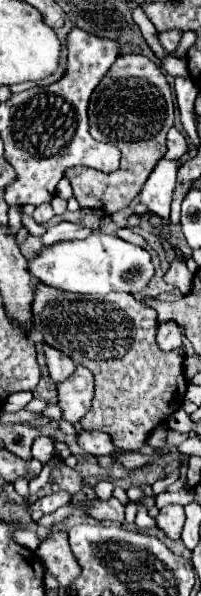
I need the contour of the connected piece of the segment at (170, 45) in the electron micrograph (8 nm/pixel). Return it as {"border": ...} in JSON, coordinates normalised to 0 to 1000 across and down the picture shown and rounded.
{"border":[[[826,50],[826,54],[796,54],[796,57],[786,57],[796,74],[806,74],[836,87],[866,87],[866,84],[876,84],[896,64],[905,64],[905,54],[896,54],[896,50]]]}

